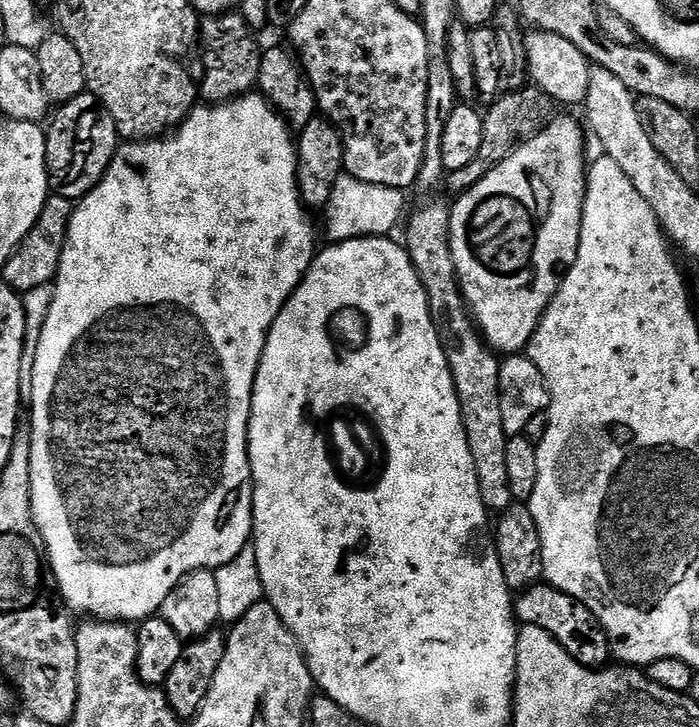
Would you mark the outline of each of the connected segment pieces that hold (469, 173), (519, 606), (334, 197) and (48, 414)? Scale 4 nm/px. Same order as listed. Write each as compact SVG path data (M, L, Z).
M535 86L527 87L516 88L513 92L505 91L487 105L488 112L486 108L483 113L482 146L478 149L478 155L467 166L462 166L462 170L447 173L446 188L449 188L452 194L469 192L474 185L482 182L482 178L486 178L486 174L490 174L490 170L494 170L494 166L498 166L520 145L534 138L543 128L547 128L553 120L554 101L550 98L550 94Z
M547 582L523 589L515 597L514 615L521 625L529 624L546 630L546 634L553 636L568 651L570 658L582 662L582 666L603 668L613 659L608 635L598 618L594 618L594 614L585 604Z
M342 174L338 182L334 182L334 190L330 194L330 202L323 213L324 224L328 227L329 241L357 240L363 236L387 237L396 228L396 223L403 221L405 193L399 188L378 186L370 182L362 182L353 176Z
M260 94L237 96L224 104L197 106L191 114L180 123L167 138L153 138L143 142L124 142L119 145L100 180L100 185L92 192L86 193L73 207L68 237L64 243L64 253L60 259L60 269L54 281L54 302L50 306L50 314L46 314L46 322L42 330L42 338L38 338L38 358L34 358L34 386L30 403L32 403L32 449L30 450L30 486L32 487L32 517L40 531L44 543L44 551L48 567L56 577L56 586L60 589L60 597L73 613L85 612L83 615L98 620L114 620L117 622L139 622L159 613L162 602L182 582L184 576L203 568L215 570L236 558L250 544L252 538L252 467L248 461L248 423L252 413L252 391L258 374L260 359L266 346L268 332L284 309L284 303L292 297L292 292L299 286L308 273L308 267L318 251L316 245L316 228L312 225L309 209L300 198L300 187L296 181L296 140L293 129L289 128L280 113Z

